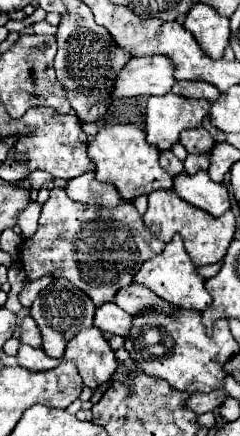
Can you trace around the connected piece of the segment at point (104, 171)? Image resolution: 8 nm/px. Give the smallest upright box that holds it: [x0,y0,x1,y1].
[87,125,173,201]

